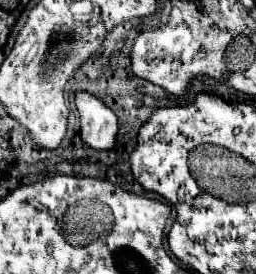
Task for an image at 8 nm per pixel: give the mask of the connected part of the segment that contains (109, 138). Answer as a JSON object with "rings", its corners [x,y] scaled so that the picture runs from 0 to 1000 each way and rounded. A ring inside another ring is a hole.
{"rings":[[[293,332],[293,383],[316,434],[316,507],[363,544],[441,544],[457,500],[449,412],[363,339]]]}

